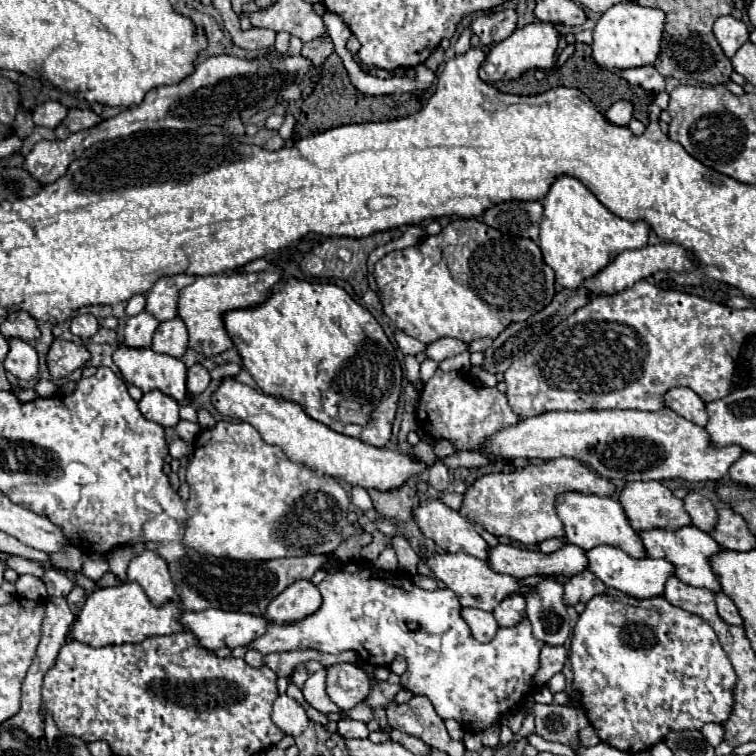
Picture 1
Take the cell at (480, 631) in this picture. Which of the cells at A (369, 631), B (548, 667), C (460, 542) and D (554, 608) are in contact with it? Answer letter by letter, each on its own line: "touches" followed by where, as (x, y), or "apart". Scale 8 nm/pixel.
A: touches (472, 633)
B: apart
C: apart
D: apart

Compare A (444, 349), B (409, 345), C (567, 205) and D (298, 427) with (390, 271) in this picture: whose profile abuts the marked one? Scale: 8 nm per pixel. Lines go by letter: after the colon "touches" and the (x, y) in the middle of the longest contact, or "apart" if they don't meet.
A: touches (448, 336)
B: touches (411, 336)
C: touches (548, 265)
D: apart

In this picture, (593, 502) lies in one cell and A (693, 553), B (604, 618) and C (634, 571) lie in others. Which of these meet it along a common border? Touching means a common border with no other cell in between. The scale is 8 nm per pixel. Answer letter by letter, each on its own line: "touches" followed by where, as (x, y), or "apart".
A: touches (641, 543)
B: apart
C: touches (618, 548)

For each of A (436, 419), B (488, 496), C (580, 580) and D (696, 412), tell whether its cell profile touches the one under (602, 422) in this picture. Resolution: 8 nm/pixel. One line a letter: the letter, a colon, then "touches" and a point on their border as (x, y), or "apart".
A: touches (498, 431)
B: touches (576, 460)
C: apart
D: touches (683, 417)

